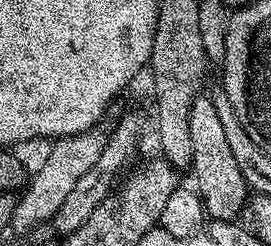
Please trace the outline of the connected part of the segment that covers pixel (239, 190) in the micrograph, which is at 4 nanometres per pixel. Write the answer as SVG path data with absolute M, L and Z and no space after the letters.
M208 96L196 98L194 108L190 108L190 148L192 149L190 174L196 177L194 189L202 200L205 215L217 222L239 219L244 203L250 196L250 189L246 180L242 178L237 161L230 154L225 129L222 128L217 109Z

